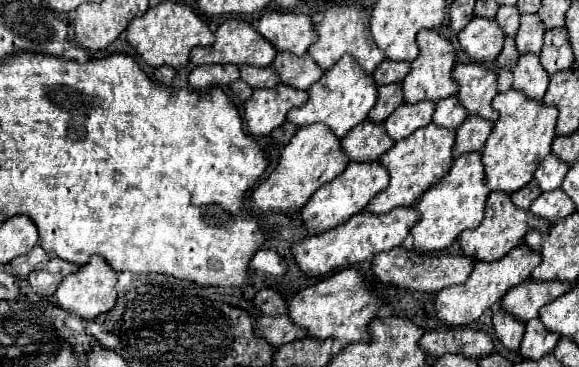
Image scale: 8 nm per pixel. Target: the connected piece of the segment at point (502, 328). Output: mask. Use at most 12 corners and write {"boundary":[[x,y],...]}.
{"boundary":[[504,309],[494,311],[492,323],[502,345],[518,351],[524,323]]}

